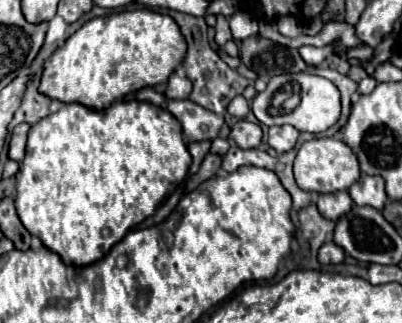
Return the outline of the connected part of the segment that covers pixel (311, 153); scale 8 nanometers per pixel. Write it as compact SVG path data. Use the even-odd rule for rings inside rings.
M331 137L305 141L297 151L293 171L295 171L297 185L305 191L315 191L315 193L335 193L341 189L349 189L349 185L353 185L361 175L359 161L353 155L353 151L343 141Z

